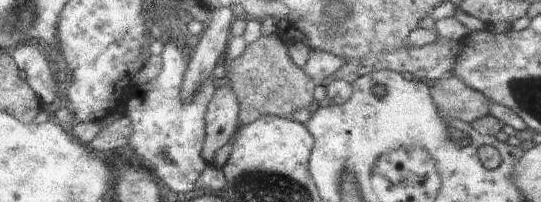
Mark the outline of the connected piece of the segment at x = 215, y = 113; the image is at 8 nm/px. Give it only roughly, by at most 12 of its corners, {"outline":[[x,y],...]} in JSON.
{"outline":[[227,84],[216,89],[205,113],[203,159],[238,131],[237,93]]}

